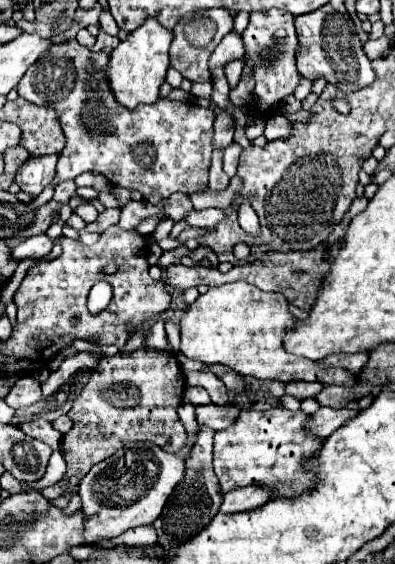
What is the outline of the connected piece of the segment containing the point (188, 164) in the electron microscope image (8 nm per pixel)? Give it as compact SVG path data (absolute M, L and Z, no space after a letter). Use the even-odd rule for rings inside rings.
M76 39L64 41L42 53L16 87L22 99L48 105L58 113L66 147L60 153L52 185L74 179L84 171L94 171L106 175L114 185L138 189L148 203L168 199L176 191L194 193L208 187L212 109L168 97L160 97L152 105L126 109L112 95L110 81L106 79L108 61L110 55L106 51L96 53ZM182 133L184 137L176 137Z

